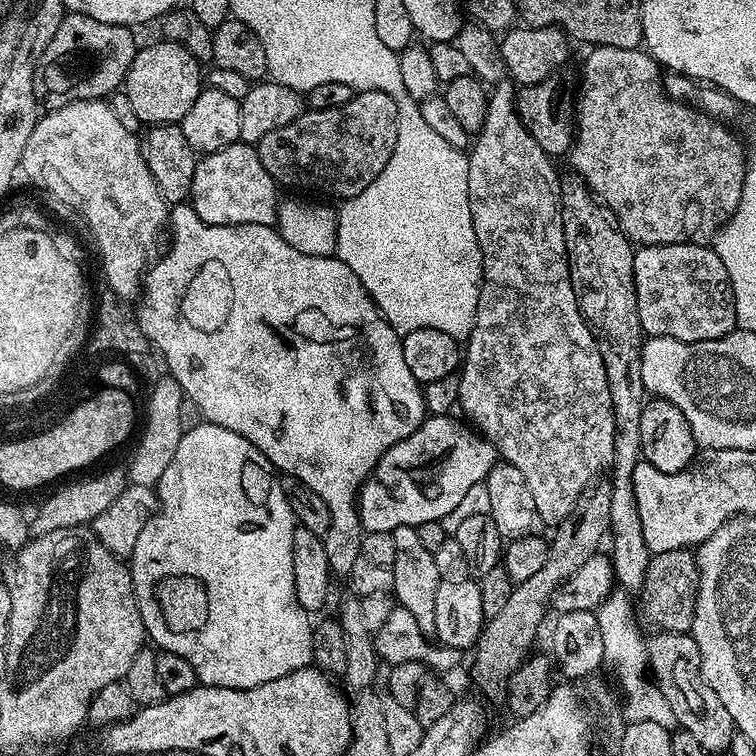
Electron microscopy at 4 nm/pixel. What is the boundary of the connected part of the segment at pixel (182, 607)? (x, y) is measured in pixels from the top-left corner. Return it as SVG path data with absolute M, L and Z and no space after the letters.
M201 422L194 426L194 430L185 432L178 442L178 450L174 450L174 458L170 458L170 466L166 466L166 474L162 474L160 479L158 511L148 519L146 526L142 526L142 534L138 534L138 542L130 557L132 589L136 595L136 605L142 614L147 639L157 649L178 654L178 658L186 658L186 662L194 666L197 681L209 688L253 688L262 686L262 682L274 682L274 678L282 678L294 670L309 667L312 664L314 624L313 621L308 621L311 620L309 612L302 610L298 594L294 594L292 535L296 527L292 511L286 502L286 494L280 485L280 476L256 447L242 438L242 434L234 434L234 430L226 430L207 422Z

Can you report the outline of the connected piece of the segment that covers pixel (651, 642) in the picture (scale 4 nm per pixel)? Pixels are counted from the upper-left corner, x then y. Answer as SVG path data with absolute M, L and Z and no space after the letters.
M653 631L647 637L648 666L653 681L662 690L662 698L670 702L677 725L698 741L705 753L727 753L732 746L734 725L730 714L721 704L718 694L710 690L700 673L700 651L698 642L687 632Z

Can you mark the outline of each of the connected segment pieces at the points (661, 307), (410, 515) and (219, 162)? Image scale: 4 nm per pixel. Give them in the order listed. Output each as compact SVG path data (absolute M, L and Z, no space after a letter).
M649 244L634 251L634 294L638 302L638 322L645 337L678 338L678 342L706 342L737 331L734 294L730 274L722 266L715 247L708 244Z
M452 414L429 415L420 428L414 430L414 434L388 448L386 454L377 462L376 467L360 485L356 502L360 527L364 532L392 533L398 526L415 528L418 524L441 521L458 506L472 486L483 484L488 479L490 470L498 462L496 447L469 427L463 419L455 420L454 417Z
M243 142L230 144L196 161L190 205L207 224L275 225L278 185L262 166L255 147Z

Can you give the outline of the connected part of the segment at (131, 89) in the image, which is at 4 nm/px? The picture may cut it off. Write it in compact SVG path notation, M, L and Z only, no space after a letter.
M161 39L160 44L152 44L149 48L141 47L136 53L134 62L126 74L122 92L128 95L128 104L132 112L144 123L180 124L202 91L202 65L195 60L182 46Z

